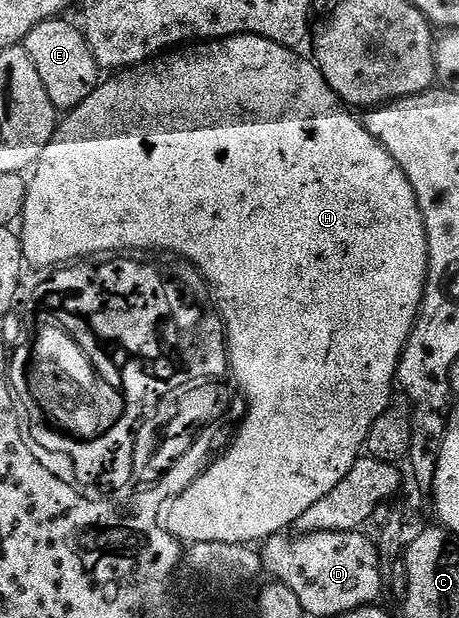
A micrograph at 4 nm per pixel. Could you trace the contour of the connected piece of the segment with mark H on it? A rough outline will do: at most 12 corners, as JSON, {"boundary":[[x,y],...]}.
{"boundary":[[246,33],[106,78],[28,262],[168,249],[247,416],[166,506],[290,530],[392,403],[429,267],[397,159]]}

